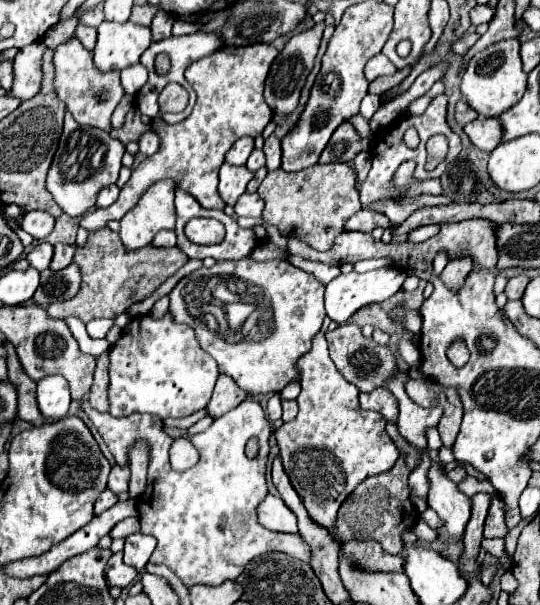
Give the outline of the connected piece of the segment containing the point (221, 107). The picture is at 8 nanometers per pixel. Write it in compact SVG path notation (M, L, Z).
M256 43L256 45L248 45L248 47L234 47L234 45L228 45L208 57L202 57L198 61L194 61L188 69L186 69L186 81L190 85L194 85L194 91L198 95L198 101L194 105L194 111L192 115L182 121L182 123L176 123L176 125L168 125L164 123L162 119L154 119L152 125L156 129L156 133L160 135L162 139L162 145L160 149L152 155L152 157L146 157L134 171L132 171L132 177L130 181L122 187L120 191L120 197L116 203L112 203L110 207L106 209L96 209L96 211L90 211L86 213L82 219L80 219L80 227L84 227L88 233L94 233L94 231L100 231L104 227L108 227L110 221L114 219L122 219L138 201L140 197L144 195L144 191L156 183L156 181L162 181L162 179L172 179L178 187L186 189L192 197L196 197L196 201L200 201L200 205L204 209L224 209L224 201L220 201L220 195L218 195L218 169L220 165L224 163L224 155L226 151L232 147L232 143L244 135L250 135L250 137L256 137L264 131L264 127L268 125L268 121L272 119L272 109L268 107L268 103L264 101L262 97L262 91L264 91L264 81L268 77L268 71L270 71L270 65L272 61L278 57L278 49L268 45L268 43Z

